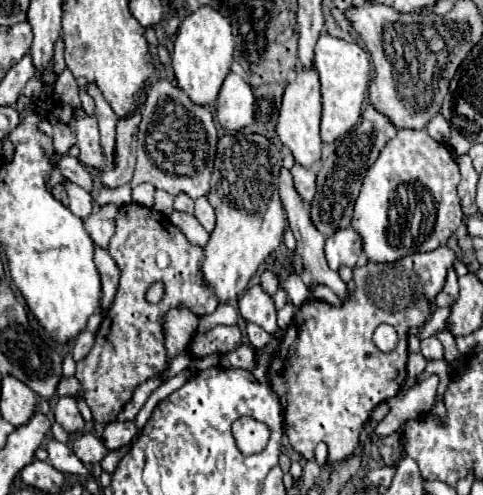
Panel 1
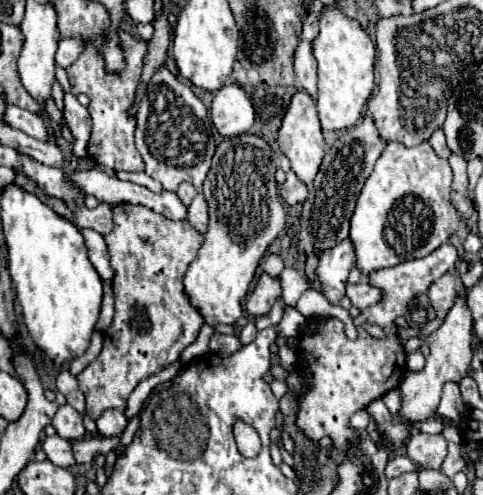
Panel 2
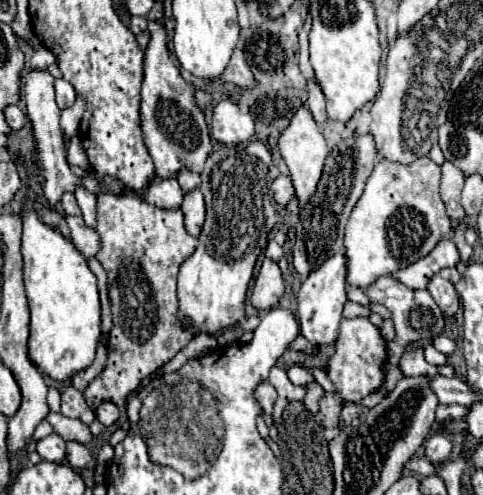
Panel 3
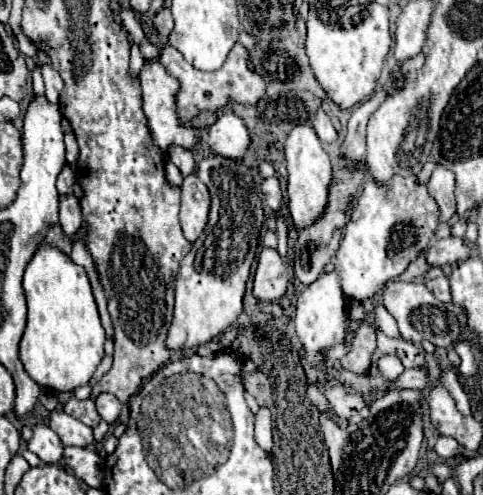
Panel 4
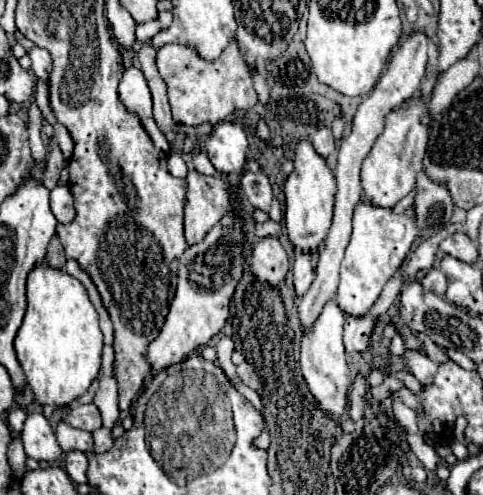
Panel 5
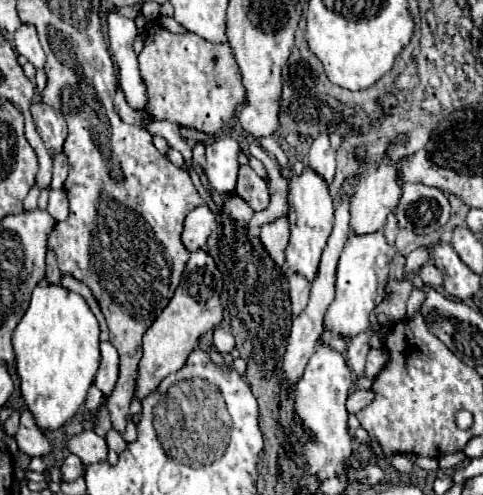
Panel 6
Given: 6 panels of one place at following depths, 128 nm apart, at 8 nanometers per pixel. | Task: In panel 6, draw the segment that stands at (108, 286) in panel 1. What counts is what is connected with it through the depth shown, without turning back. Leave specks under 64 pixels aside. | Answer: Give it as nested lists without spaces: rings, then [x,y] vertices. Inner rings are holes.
[[[50,190],[48,212],[56,222],[64,222],[68,218],[68,196],[64,190]]]

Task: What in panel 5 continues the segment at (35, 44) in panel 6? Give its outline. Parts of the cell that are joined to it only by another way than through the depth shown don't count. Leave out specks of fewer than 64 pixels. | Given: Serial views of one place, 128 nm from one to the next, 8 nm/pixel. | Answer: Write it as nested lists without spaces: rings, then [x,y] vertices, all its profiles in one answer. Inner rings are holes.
[[[34,48],[28,56],[32,58],[32,72],[36,74],[36,78],[48,84],[52,72],[52,58],[48,56],[48,52],[44,52],[42,48]]]

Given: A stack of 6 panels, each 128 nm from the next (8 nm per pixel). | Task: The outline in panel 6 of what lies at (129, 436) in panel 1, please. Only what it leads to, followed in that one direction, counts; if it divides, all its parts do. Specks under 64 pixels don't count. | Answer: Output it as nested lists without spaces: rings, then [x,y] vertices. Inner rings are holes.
[[[102,342],[100,352],[102,352],[102,362],[100,362],[98,374],[94,378],[94,384],[108,398],[118,382],[118,352],[110,342]],[[114,428],[108,430],[108,434],[106,434],[106,442],[108,442],[108,448],[112,448],[114,452],[122,452],[122,450],[126,448],[126,442],[122,440],[122,436],[120,436]]]

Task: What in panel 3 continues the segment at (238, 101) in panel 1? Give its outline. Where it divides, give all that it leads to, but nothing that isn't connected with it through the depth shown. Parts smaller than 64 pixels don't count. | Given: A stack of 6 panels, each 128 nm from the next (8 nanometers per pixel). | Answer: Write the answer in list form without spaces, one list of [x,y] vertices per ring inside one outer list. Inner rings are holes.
[[[222,98],[214,104],[212,136],[222,144],[248,142],[254,136],[254,120],[250,112],[242,112],[238,102]]]

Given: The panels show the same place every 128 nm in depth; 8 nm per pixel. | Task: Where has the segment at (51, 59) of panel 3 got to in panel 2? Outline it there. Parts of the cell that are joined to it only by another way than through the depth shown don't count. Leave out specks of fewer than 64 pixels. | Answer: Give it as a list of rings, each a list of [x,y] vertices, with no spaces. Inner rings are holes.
[[[62,38],[58,52],[56,52],[56,64],[62,68],[68,68],[68,64],[74,64],[78,56],[84,52],[84,40],[78,38]]]

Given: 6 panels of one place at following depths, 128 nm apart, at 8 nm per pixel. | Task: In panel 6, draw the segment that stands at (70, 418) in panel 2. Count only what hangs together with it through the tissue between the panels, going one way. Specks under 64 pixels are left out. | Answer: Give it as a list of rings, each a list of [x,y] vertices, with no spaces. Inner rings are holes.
[[[86,430],[86,432],[80,432],[76,436],[72,436],[68,442],[66,442],[66,448],[80,456],[80,460],[88,466],[88,464],[96,464],[100,460],[106,460],[106,454],[108,454],[108,446],[106,446],[106,440],[102,436],[98,436],[96,432],[92,430]]]

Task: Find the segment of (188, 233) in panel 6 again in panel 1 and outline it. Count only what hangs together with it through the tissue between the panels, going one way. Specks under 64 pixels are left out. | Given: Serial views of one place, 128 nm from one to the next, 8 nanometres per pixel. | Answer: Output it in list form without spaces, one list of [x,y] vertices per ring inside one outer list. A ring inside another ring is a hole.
[[[200,198],[200,200],[196,200],[194,204],[196,204],[196,214],[194,214],[194,216],[198,218],[198,222],[200,222],[208,232],[212,232],[214,226],[216,226],[216,216],[214,216],[214,210],[212,210],[208,198]]]

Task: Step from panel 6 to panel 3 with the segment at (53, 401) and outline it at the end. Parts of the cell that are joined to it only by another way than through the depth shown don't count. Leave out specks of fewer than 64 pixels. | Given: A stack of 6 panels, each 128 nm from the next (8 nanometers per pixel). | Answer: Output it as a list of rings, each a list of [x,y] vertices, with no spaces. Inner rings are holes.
[[[22,206],[24,286],[30,308],[30,360],[54,380],[66,380],[88,368],[100,342],[100,300],[96,276],[72,240],[44,224],[34,208]]]

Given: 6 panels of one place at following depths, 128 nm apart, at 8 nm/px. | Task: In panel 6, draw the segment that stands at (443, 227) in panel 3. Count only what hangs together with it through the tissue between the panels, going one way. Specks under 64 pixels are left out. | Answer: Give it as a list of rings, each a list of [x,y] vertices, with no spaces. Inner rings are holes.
[[[384,230],[372,234],[352,234],[344,246],[344,252],[338,262],[338,276],[336,276],[336,298],[326,312],[326,328],[334,330],[342,336],[354,338],[356,334],[368,328],[370,312],[382,302],[384,298],[384,284],[390,274],[390,262],[398,250],[386,240]]]

